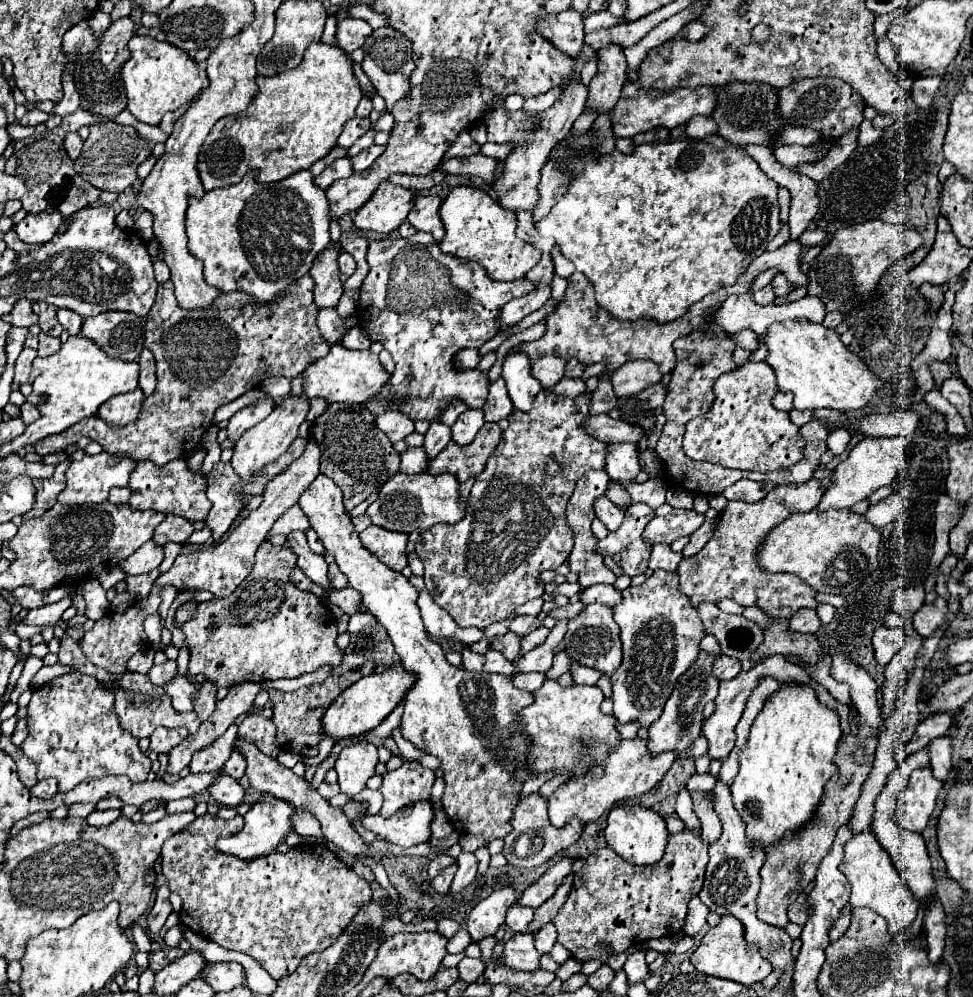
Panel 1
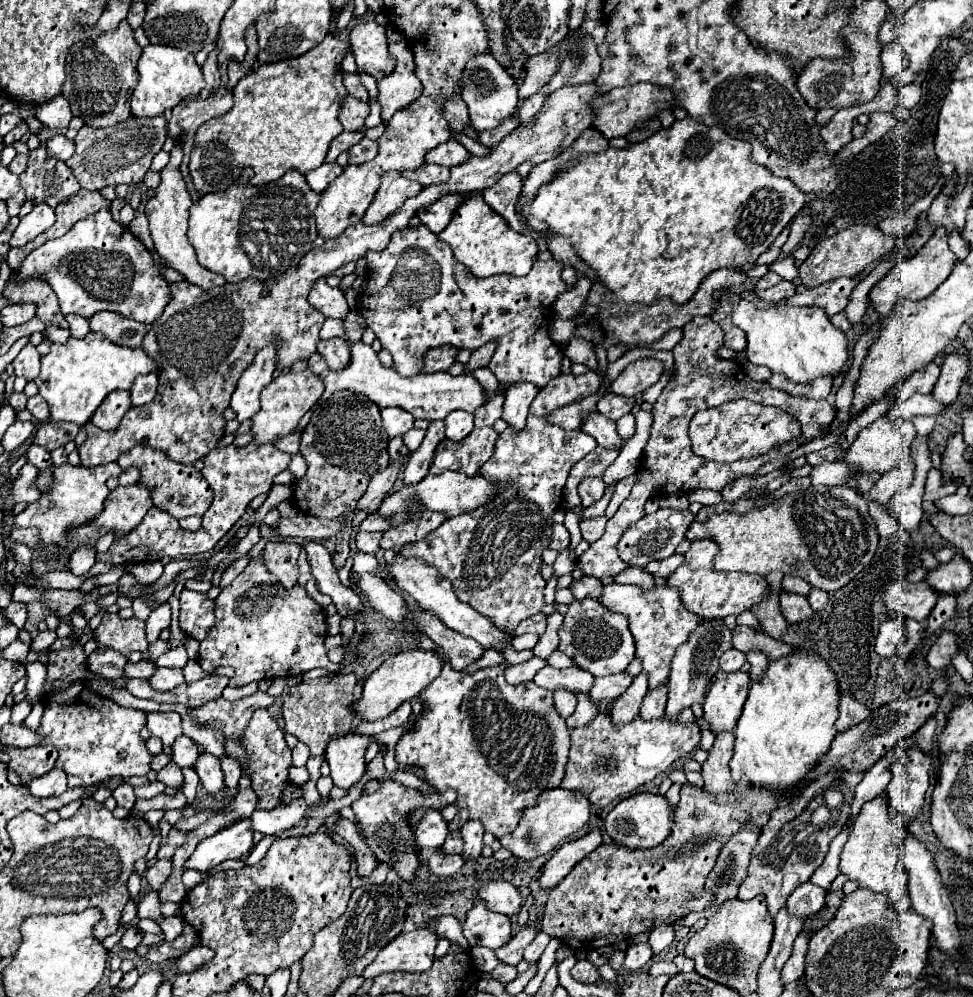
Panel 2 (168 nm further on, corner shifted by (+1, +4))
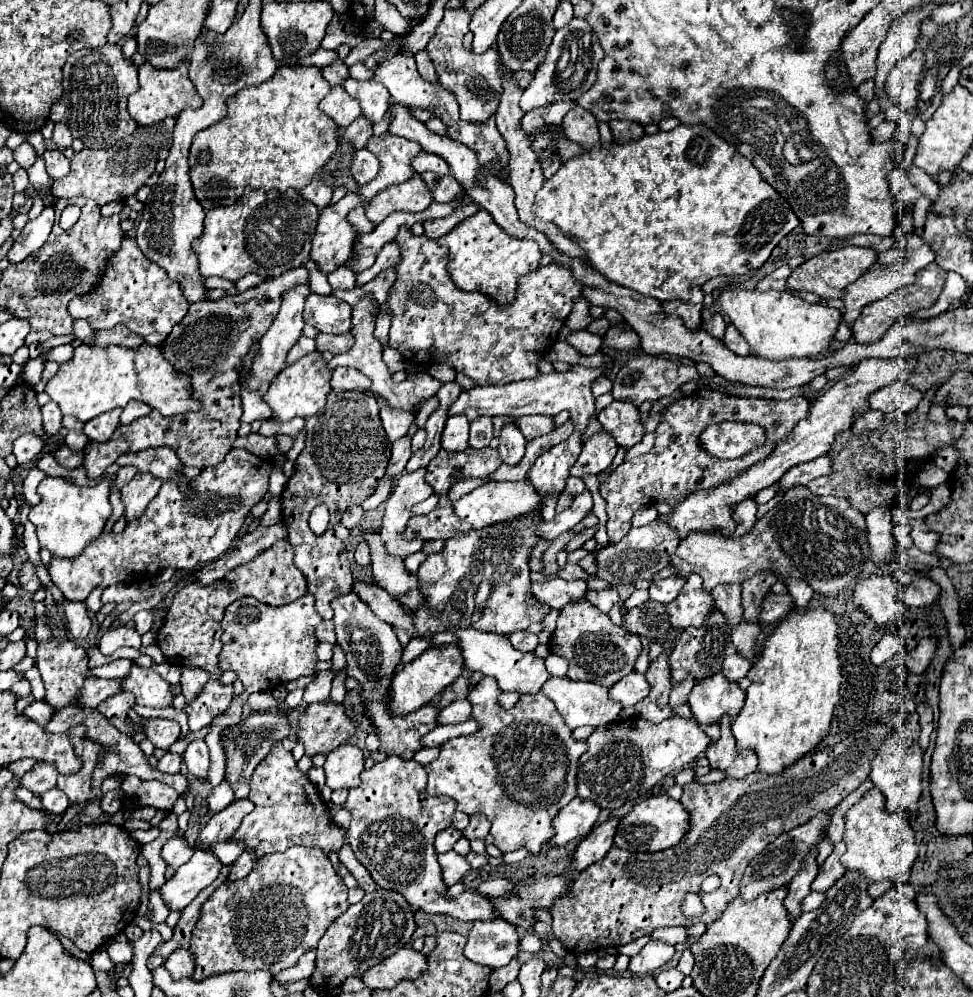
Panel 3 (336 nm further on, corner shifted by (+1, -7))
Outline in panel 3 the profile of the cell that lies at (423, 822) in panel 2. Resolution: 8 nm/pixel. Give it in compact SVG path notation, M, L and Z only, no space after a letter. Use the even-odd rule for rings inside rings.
M448 827L444 831L440 831L434 839L434 847L436 847L436 853L446 853L446 851L452 851L452 845L456 843L456 839L460 837L462 833L454 827Z

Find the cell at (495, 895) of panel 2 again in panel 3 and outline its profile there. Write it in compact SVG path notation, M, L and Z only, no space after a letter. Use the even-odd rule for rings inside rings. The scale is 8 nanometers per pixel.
M388 755L384 761L362 771L362 783L350 789L342 807L352 813L348 843L356 859L370 871L372 879L382 889L402 893L410 905L426 913L446 913L462 921L490 921L496 917L492 897L474 889L450 901L442 897L446 885L432 843L438 831L452 825L456 801L450 797L426 795L426 771L420 763Z

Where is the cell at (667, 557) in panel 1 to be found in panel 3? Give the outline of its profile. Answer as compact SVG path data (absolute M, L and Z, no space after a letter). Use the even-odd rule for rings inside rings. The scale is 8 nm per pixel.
M668 577L668 579L660 579L660 581L652 581L650 585L650 599L660 601L660 603L670 603L672 599L676 599L676 595L680 593L680 589L684 587L686 579L684 577Z

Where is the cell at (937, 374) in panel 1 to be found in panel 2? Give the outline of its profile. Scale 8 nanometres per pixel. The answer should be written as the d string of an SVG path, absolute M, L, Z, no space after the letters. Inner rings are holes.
M934 362L928 364L924 370L914 372L908 380L904 380L904 384L898 386L896 400L898 402L908 400L912 394L930 394L936 380L938 380L938 376L940 376L940 368Z

